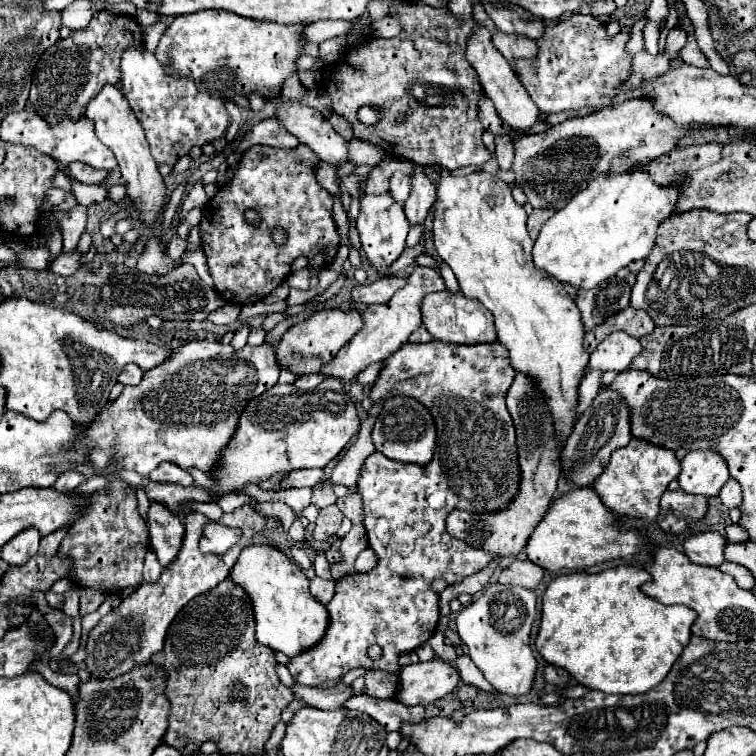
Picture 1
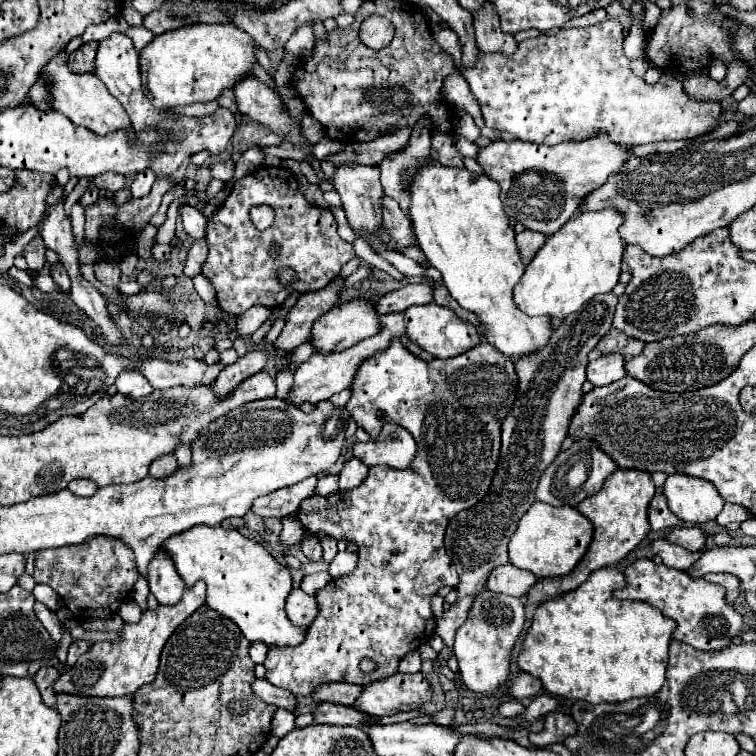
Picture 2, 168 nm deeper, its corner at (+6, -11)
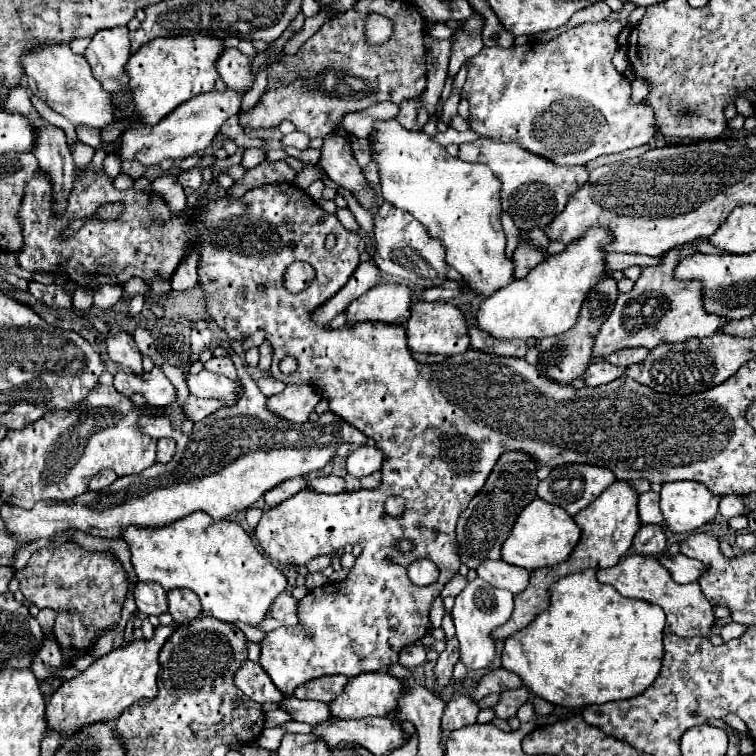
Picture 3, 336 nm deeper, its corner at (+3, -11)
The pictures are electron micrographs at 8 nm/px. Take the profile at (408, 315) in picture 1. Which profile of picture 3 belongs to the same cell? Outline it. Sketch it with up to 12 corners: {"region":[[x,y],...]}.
{"region":[[289,384],[269,398],[269,410],[307,422],[321,402],[313,384]]}

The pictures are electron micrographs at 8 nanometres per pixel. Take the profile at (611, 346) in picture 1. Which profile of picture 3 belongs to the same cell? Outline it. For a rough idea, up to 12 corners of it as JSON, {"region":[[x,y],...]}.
{"region":[[605,360],[589,366],[587,386],[603,386],[625,374],[625,368]]}

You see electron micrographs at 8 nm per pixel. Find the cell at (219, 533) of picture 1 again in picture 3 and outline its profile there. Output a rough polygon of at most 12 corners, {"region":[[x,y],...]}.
{"region":[[233,520],[129,528],[139,580],[259,626],[285,574]]}

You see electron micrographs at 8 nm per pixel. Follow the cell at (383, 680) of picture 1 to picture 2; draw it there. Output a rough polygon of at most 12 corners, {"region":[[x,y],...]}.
{"region":[[338,682],[314,688],[316,702],[352,706],[362,686]]}

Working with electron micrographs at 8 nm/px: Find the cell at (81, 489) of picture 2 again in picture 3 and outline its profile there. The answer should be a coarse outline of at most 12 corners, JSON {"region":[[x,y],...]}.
{"region":[[103,470],[89,482],[89,490],[103,490],[117,480],[115,472]]}

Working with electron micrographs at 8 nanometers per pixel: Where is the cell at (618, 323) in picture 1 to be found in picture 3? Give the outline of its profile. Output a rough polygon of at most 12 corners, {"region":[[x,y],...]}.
{"region":[[623,348],[605,360],[615,366],[627,368],[645,360],[649,350]]}

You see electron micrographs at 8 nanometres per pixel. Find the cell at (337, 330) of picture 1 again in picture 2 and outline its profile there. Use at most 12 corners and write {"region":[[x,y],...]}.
{"region":[[342,302],[320,316],[316,352],[342,352],[382,330],[374,302]]}

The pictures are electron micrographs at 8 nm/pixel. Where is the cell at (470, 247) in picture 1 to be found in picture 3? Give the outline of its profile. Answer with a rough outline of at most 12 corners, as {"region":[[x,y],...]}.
{"region":[[375,124],[383,198],[473,296],[515,278],[501,182],[423,132]]}

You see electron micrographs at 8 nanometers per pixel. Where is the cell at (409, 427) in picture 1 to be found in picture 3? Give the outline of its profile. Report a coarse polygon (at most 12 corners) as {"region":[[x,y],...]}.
{"region":[[359,446],[347,458],[349,476],[381,470],[383,452]]}

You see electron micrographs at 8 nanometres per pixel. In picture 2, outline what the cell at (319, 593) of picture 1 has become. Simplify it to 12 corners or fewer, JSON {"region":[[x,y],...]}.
{"region":[[294,588],[286,598],[292,624],[308,628],[318,614],[314,596]]}

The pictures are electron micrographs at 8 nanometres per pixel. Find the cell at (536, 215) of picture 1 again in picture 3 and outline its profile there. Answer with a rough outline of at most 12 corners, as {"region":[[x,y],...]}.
{"region":[[533,244],[513,252],[515,278],[525,278],[545,256]]}

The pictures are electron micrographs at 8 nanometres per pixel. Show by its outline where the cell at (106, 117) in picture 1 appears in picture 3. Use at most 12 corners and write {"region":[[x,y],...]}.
{"region":[[67,44],[23,58],[31,92],[73,126],[103,130],[115,104]]}

